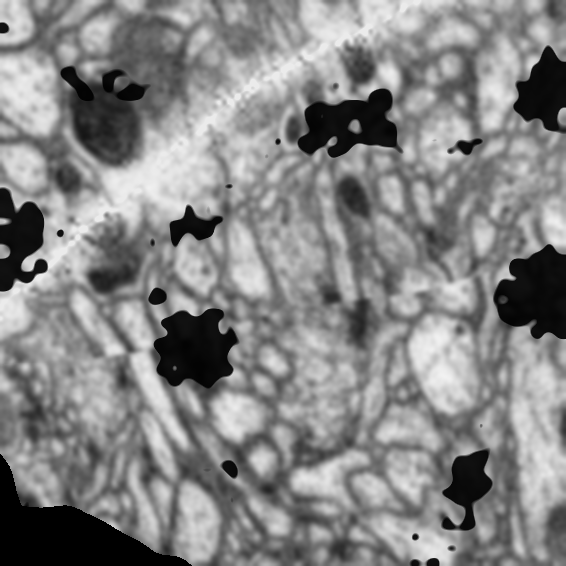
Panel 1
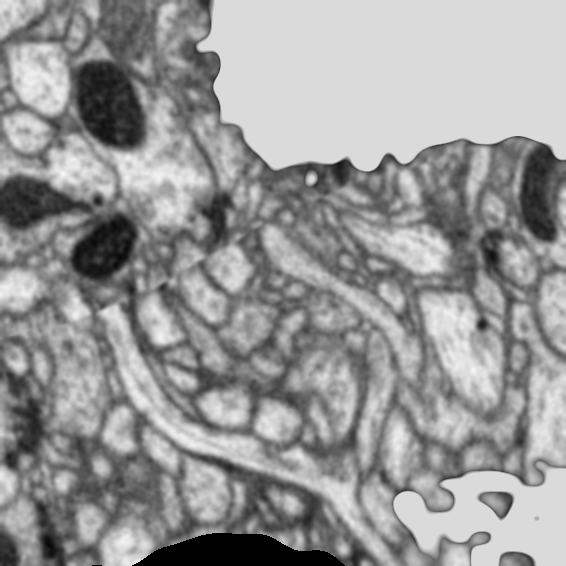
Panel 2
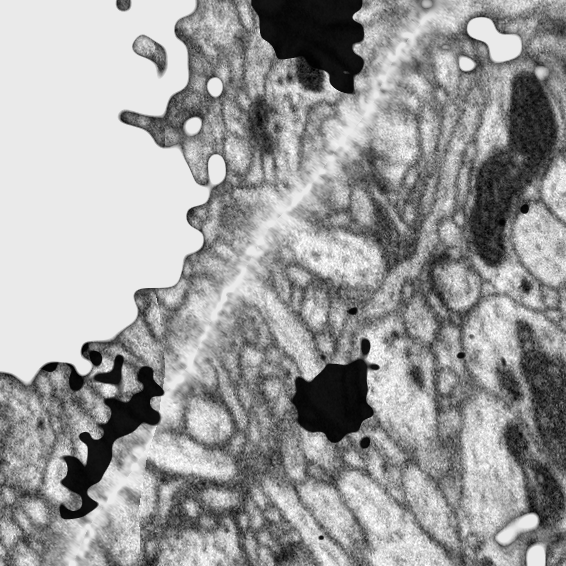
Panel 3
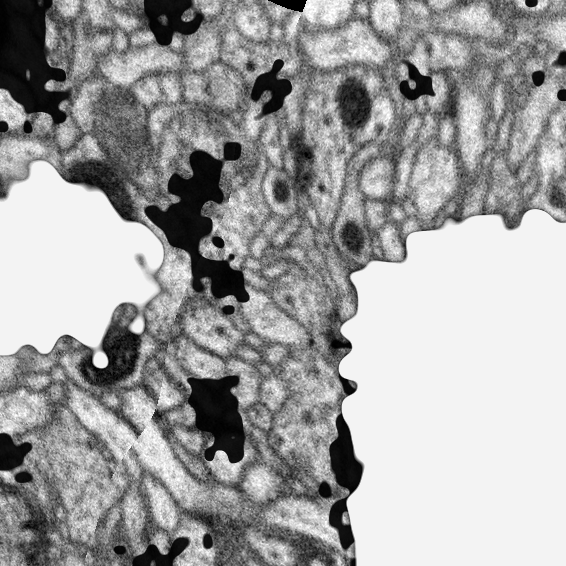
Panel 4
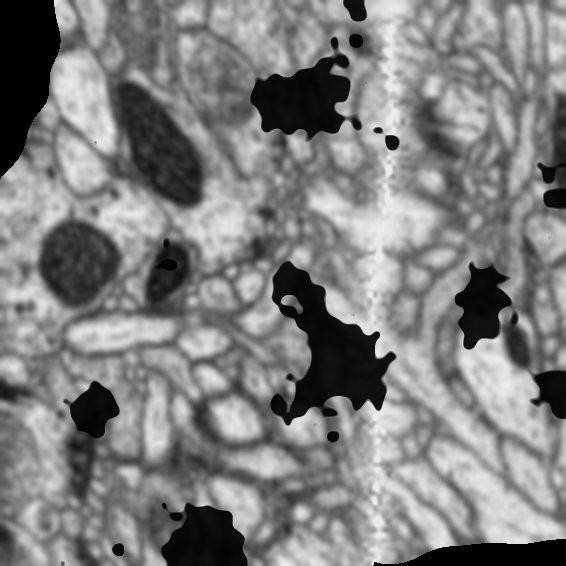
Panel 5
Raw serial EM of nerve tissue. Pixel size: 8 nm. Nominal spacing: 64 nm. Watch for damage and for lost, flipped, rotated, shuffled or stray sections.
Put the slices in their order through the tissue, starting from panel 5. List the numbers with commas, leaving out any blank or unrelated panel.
5, 3, 2, 4, 1

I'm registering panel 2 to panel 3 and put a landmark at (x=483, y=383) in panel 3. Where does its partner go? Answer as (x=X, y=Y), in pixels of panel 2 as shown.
(x=558, y=356)

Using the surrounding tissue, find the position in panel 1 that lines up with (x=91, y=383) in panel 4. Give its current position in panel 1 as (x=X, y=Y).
(x=101, y=293)

